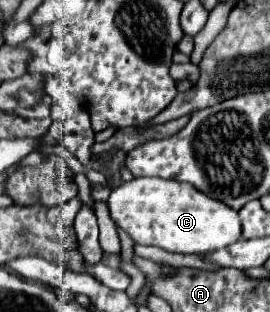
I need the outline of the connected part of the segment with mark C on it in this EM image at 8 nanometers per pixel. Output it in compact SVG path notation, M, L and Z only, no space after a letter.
M158 176L132 178L110 192L108 208L112 220L136 244L150 244L168 252L204 254L240 240L238 212L206 194L200 194L200 190L188 182L166 180Z

